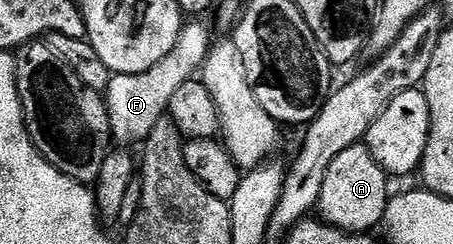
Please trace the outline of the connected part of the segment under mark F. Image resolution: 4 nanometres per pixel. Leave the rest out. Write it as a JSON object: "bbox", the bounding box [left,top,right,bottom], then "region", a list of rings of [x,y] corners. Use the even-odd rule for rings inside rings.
{"bbox":[104,20,212,147],"region":[[[190,20],[183,25],[176,48],[172,48],[172,52],[168,52],[160,64],[152,64],[152,68],[144,72],[114,74],[111,77],[104,97],[110,121],[110,137],[119,147],[133,147],[133,142],[145,143],[152,128],[156,128],[160,119],[167,117],[172,96],[176,96],[176,91],[184,88],[184,84],[199,73],[210,52],[212,37],[209,24],[198,21],[202,20]]]}

